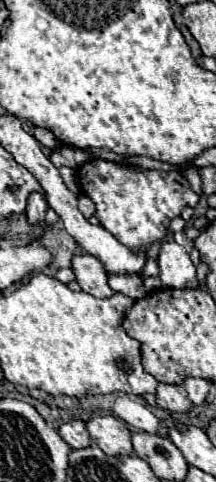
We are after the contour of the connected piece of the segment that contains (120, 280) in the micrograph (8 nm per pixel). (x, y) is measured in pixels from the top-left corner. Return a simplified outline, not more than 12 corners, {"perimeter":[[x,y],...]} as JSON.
{"perimeter":[[108,275],[114,291],[138,301],[146,295],[136,275]]}

